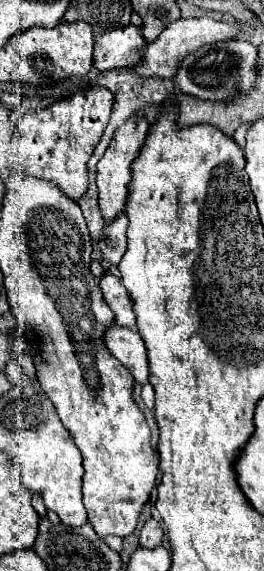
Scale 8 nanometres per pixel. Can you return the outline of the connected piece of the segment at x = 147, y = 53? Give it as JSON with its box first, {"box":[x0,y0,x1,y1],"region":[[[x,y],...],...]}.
{"box":[129,16,239,78],"region":[[[203,16],[203,18],[179,18],[175,22],[171,22],[161,34],[157,40],[153,42],[147,42],[145,48],[143,48],[143,56],[141,56],[141,62],[129,70],[137,72],[139,76],[145,76],[145,78],[153,78],[153,76],[159,76],[159,78],[173,78],[177,74],[177,70],[181,68],[181,62],[185,56],[197,52],[201,46],[205,44],[213,44],[213,42],[219,42],[219,40],[229,40],[229,38],[237,38],[239,30],[235,26],[229,26],[225,22],[217,22],[217,20],[211,20],[209,16]]]}

